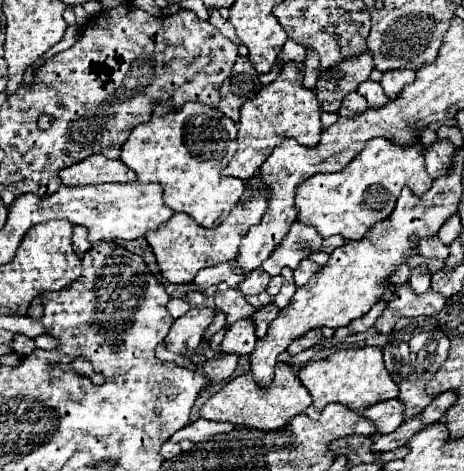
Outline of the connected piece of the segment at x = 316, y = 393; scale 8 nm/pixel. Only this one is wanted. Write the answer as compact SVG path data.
M378 347L347 348L333 352L323 360L315 360L315 362L309 362L307 366L303 366L297 372L297 378L313 396L313 404L305 410L305 414L313 420L317 420L321 416L323 408L331 402L343 404L347 408L353 408L355 412L361 412L367 406L373 406L377 402L399 396L399 388L391 380L389 372L385 370L383 354Z

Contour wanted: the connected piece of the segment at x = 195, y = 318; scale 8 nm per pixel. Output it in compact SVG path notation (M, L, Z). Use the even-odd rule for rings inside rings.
M191 308L185 316L177 318L167 334L165 348L175 354L187 354L189 350L197 350L205 328L213 322L213 310L209 308Z

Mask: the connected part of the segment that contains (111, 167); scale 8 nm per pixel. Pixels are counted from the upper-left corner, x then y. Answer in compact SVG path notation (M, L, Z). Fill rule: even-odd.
M101 154L87 156L85 160L63 168L59 178L65 186L85 186L85 184L103 184L103 182L135 182L135 172L131 172L121 160L109 160Z

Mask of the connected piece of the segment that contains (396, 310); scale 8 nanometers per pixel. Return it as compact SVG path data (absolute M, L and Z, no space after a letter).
M395 284L395 296L389 306L381 312L375 322L375 330L379 334L389 334L399 318L417 318L417 316L435 316L445 306L447 298L439 296L431 288L425 294L415 294L411 284Z

